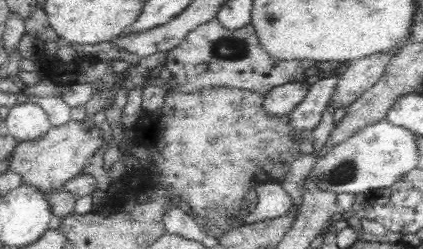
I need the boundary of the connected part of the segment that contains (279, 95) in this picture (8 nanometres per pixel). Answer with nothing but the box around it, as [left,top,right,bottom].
[262,83,310,117]

